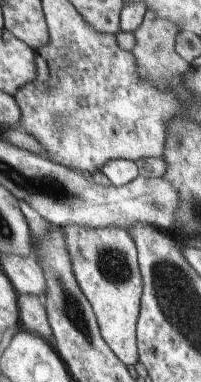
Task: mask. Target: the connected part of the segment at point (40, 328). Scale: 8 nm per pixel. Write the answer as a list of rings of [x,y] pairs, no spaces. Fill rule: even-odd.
[[[17,295],[20,328],[37,334],[52,345],[52,333],[41,298],[34,295]]]

